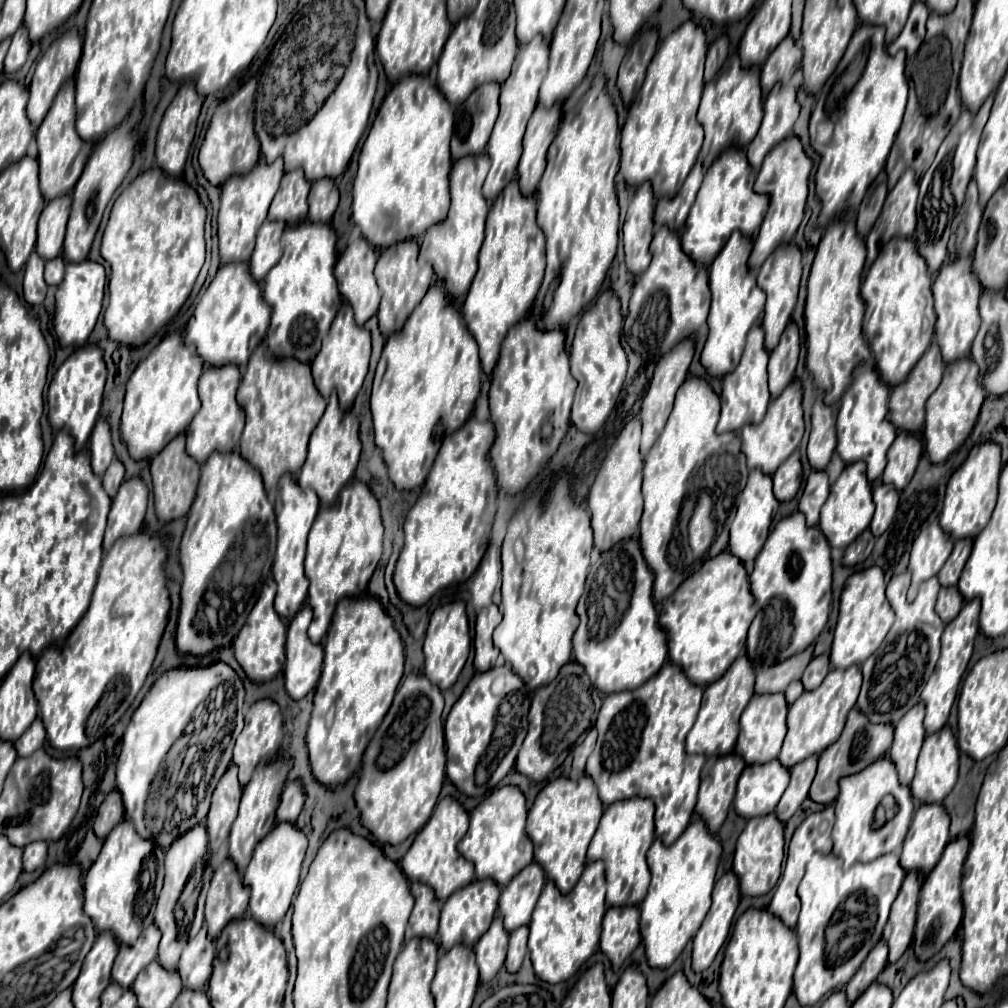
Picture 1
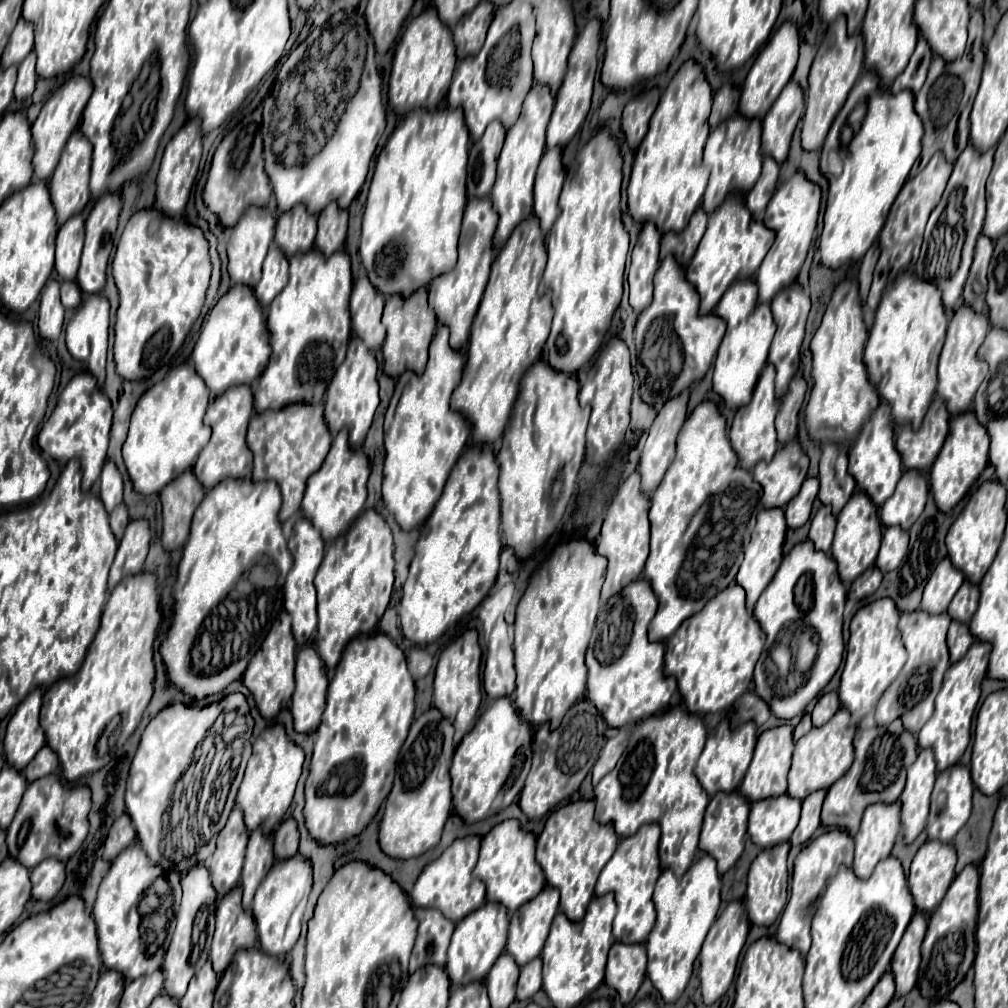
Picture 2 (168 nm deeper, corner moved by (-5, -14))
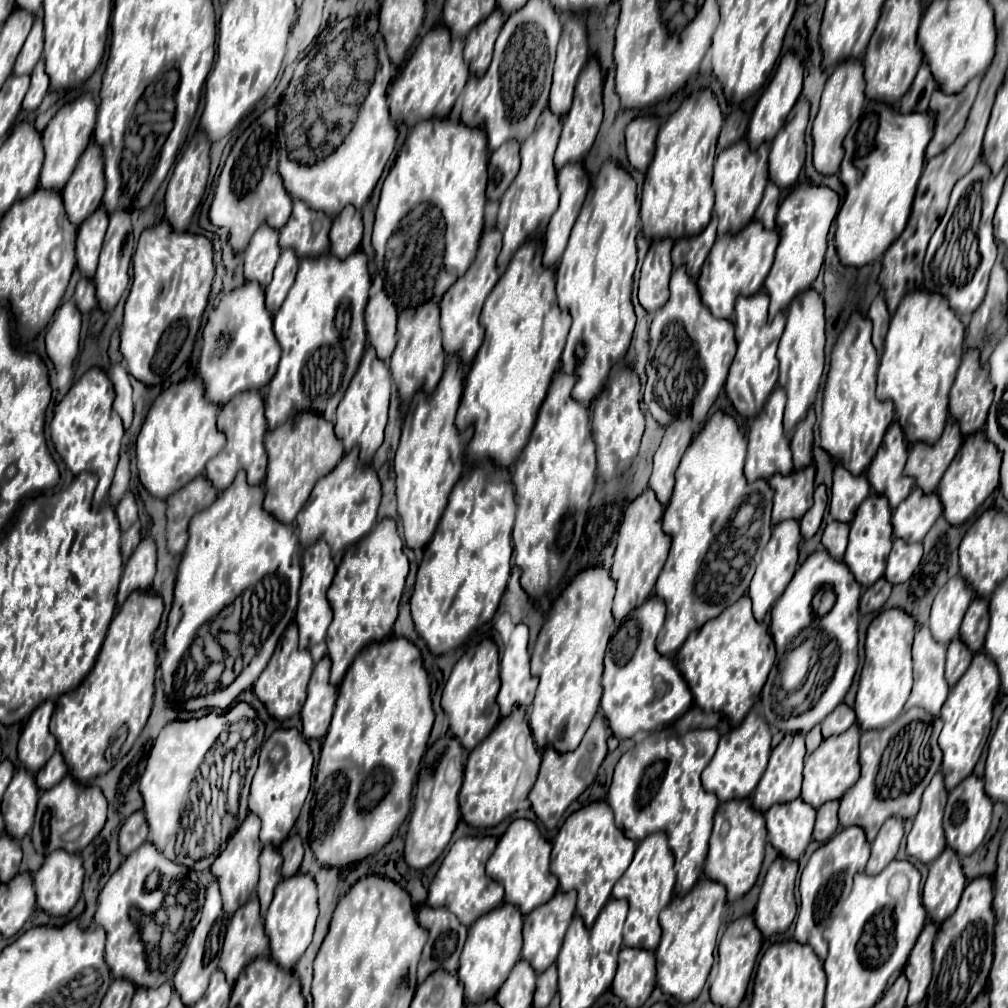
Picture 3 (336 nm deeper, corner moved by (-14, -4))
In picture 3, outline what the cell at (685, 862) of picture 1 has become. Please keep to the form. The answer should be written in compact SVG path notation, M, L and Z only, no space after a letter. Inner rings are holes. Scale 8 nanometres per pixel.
M700 878L686 896L674 894L668 906L660 912L662 938L656 948L656 982L660 984L662 992L672 994L680 1002L692 1002L700 994L714 962L712 954L722 922L724 902L724 886L710 878Z

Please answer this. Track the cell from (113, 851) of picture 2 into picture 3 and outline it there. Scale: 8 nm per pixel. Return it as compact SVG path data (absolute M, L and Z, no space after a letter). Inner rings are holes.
M138 810L130 814L120 828L120 836L118 836L120 854L128 856L130 852L134 852L146 840L146 836L148 836L148 824L144 818L144 812Z

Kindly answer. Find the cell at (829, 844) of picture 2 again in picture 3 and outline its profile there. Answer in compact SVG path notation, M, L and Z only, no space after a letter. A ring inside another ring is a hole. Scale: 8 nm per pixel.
M848 826L834 834L826 844L822 844L808 860L802 876L800 876L800 908L796 916L796 928L794 938L800 944L808 944L814 948L816 956L824 960L828 942L824 940L824 928L828 926L828 914L838 902L842 888L844 888L844 876L862 872L870 856L870 844L864 836L864 830L858 826Z

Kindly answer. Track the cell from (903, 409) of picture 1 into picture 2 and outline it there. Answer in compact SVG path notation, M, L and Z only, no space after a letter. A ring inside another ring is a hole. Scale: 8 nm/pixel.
M939 398L933 400L921 428L915 432L911 426L903 426L897 432L897 450L903 456L907 470L927 474L947 438L949 414Z

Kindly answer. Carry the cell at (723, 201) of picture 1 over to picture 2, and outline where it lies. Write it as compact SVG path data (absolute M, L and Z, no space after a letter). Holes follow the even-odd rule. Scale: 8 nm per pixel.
M735 194L727 196L727 200L719 206L719 210L715 210L715 214L709 216L707 232L691 264L687 266L687 280L695 286L695 290L701 296L701 308L699 308L701 316L715 312L717 302L733 282L737 282L743 276L747 276L747 280L755 276L773 244L773 238L775 232L769 230L763 222L755 222L751 218L751 212L745 208L745 204L739 202Z

